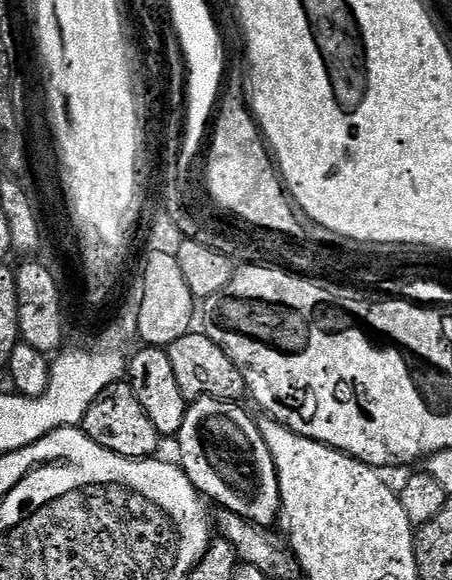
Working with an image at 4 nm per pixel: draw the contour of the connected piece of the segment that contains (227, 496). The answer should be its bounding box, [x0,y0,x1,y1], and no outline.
[177,399,280,529]

